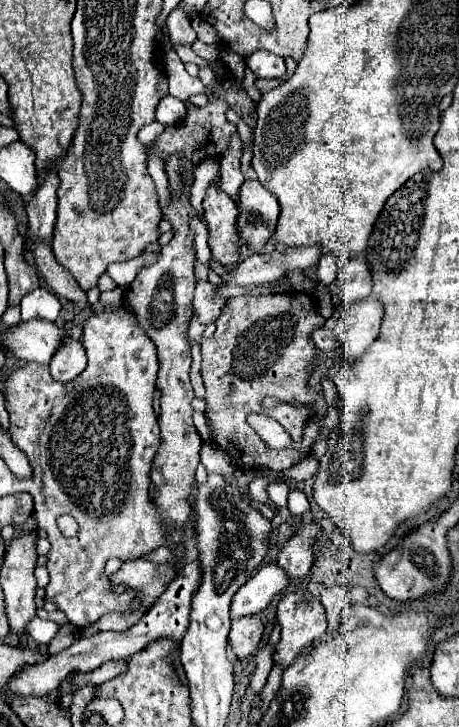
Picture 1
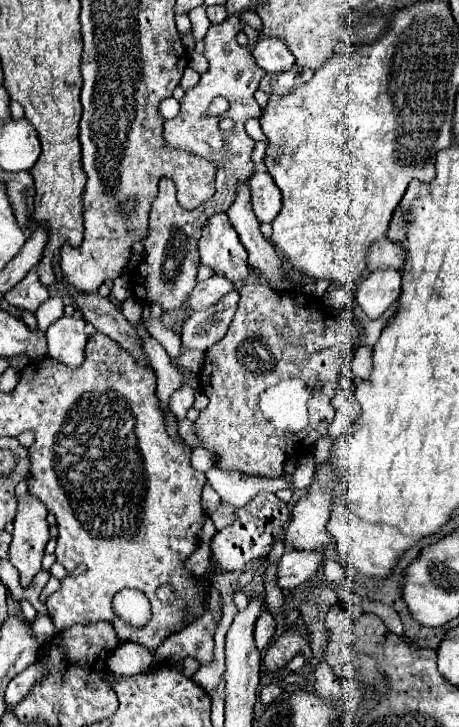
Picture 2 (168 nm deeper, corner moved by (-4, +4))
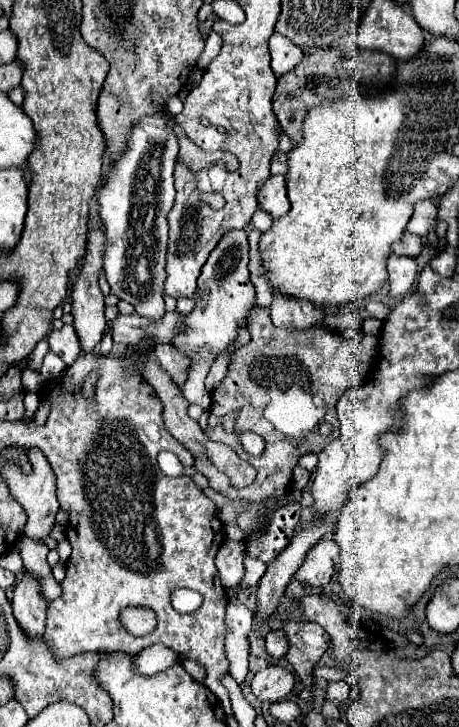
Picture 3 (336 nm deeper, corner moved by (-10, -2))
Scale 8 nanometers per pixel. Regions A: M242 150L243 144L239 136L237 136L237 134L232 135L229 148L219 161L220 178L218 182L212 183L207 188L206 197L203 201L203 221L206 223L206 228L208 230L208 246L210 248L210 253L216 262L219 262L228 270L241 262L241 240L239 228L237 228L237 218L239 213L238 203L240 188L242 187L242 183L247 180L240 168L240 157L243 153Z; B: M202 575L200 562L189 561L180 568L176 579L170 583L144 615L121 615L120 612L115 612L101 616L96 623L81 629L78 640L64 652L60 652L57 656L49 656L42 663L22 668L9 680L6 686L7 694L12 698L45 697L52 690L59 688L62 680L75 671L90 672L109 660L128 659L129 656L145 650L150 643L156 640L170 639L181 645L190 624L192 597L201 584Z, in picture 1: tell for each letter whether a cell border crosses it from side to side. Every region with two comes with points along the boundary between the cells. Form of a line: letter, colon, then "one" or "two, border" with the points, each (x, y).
A: two, border (218, 182), (219, 189), (237, 204)
B: two, border (141, 615), (130, 627), (122, 631), (102, 630), (94, 635), (79, 637)

